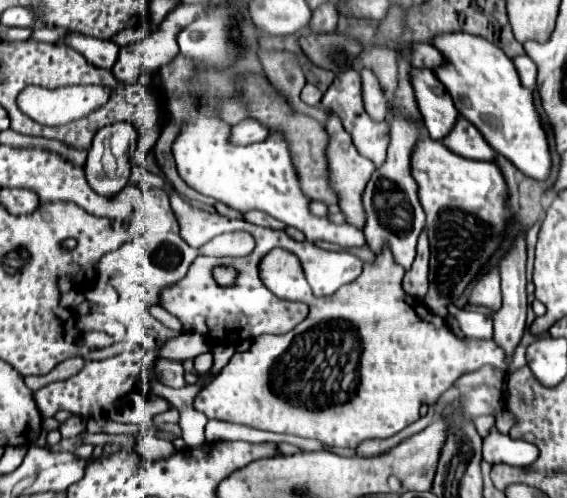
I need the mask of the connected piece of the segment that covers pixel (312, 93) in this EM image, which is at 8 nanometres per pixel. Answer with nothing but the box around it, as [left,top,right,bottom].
[301,84,323,106]

